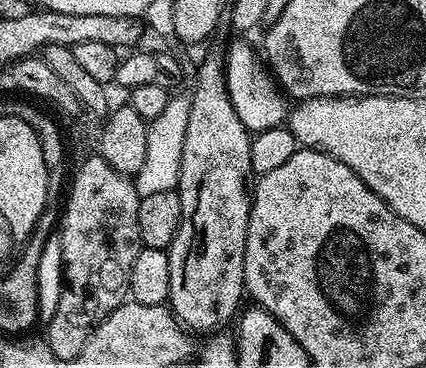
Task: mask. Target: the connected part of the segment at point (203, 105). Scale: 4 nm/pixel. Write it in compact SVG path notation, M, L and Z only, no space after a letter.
M208 57L196 73L196 86L190 90L190 120L186 123L186 139L182 139L182 163L178 192L182 203L180 226L166 252L170 259L170 295L167 304L185 330L196 335L211 335L228 320L237 316L240 300L245 300L244 256L246 231L252 210L250 181L252 173L250 147L252 137L238 119L238 111L228 98L228 84L224 79L224 57Z

